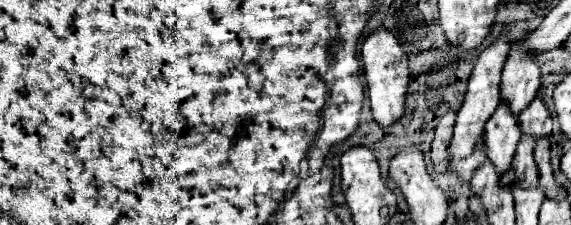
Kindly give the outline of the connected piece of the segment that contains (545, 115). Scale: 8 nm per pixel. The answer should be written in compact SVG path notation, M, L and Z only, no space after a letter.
M538 90L536 98L518 114L518 120L524 134L530 134L534 138L552 134L552 116L542 100L542 90Z

